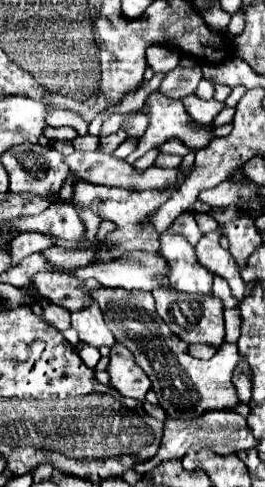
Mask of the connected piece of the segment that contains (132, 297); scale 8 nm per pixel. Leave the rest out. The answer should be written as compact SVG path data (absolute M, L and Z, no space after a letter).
M98 288L90 292L98 302L104 320L114 334L116 342L130 348L136 356L136 364L146 372L152 382L152 390L158 396L160 406L168 418L196 418L208 410L232 410L240 404L236 388L230 380L236 360L234 358L210 358L198 360L186 356L188 344L178 340L164 320L156 314L154 298L150 292L124 290L124 288Z

